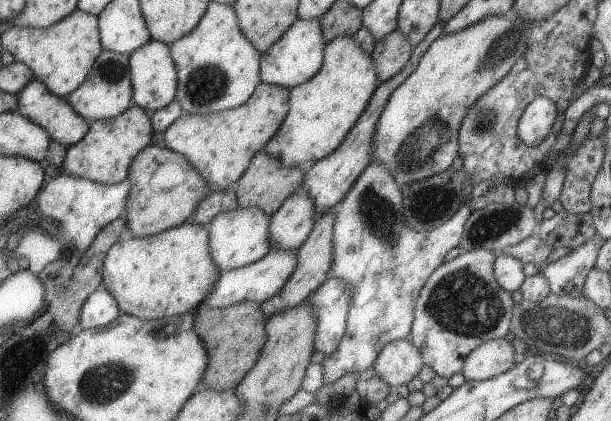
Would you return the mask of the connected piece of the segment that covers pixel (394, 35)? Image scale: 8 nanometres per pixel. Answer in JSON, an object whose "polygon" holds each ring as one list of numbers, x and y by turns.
{"polygon":[[397,29,374,41,371,57,379,82,384,82,395,75,407,63,412,45]]}

